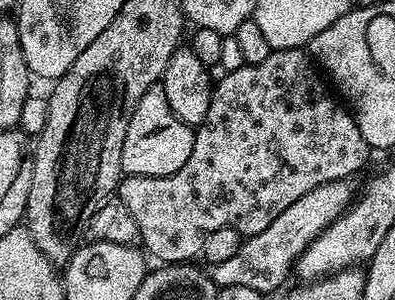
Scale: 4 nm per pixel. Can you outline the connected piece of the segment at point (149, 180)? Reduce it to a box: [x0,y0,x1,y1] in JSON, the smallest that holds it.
[118,48,370,263]

